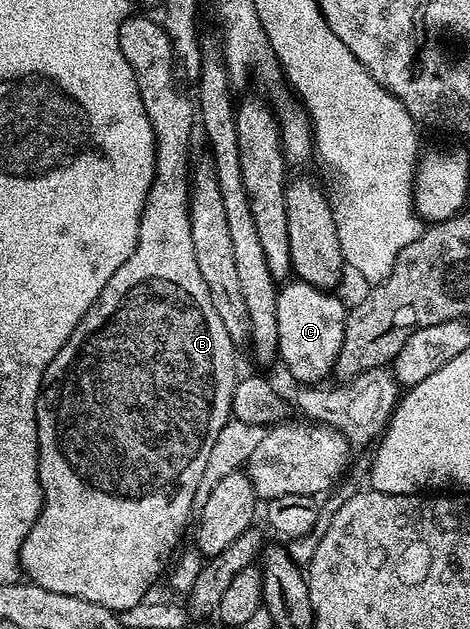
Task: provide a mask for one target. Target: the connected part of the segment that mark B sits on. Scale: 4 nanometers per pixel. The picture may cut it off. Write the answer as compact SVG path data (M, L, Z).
M128 17L124 19L123 24L119 26L119 44L121 45L121 53L125 53L125 61L129 61L129 65L133 69L133 73L137 77L137 87L141 93L141 101L145 105L145 113L149 113L149 125L153 125L153 133L155 134L155 179L151 182L151 189L147 194L145 209L141 215L141 225L139 226L139 244L135 247L134 253L129 257L129 261L125 261L125 265L121 265L121 269L117 269L117 273L113 273L113 277L109 279L105 285L105 289L99 295L99 300L96 301L89 309L89 313L85 313L85 317L77 325L77 329L73 329L73 333L69 337L69 341L65 341L65 345L57 353L57 357L53 357L53 361L49 365L49 369L43 375L43 388L39 390L39 400L37 401L37 441L39 442L39 484L43 490L43 508L39 511L37 521L33 525L33 529L29 529L29 533L25 537L25 541L19 550L19 566L22 574L26 576L32 583L36 583L41 589L49 589L53 593L65 593L73 597L81 597L85 601L93 601L97 605L101 605L105 609L116 613L123 610L132 609L133 606L144 602L148 598L147 590L158 581L159 578L164 578L165 572L168 570L169 564L172 562L173 556L176 554L175 546L183 539L183 534L187 531L187 522L192 522L193 512L196 510L197 504L197 489L201 485L201 477L205 477L205 469L209 465L209 453L213 453L213 445L217 445L217 437L221 433L221 429L232 418L231 402L233 401L233 393L235 392L235 384L237 382L237 374L235 375L235 347L231 334L225 329L224 322L217 313L217 305L213 305L213 297L205 283L205 277L201 275L201 269L197 267L197 253L193 251L193 237L191 236L191 189L192 189L192 171L193 162L191 163L191 130L196 130L197 127L197 107L187 95L182 95L175 88L175 67L177 68L177 52L169 41L167 31L163 28L162 22L151 19L134 19Z

